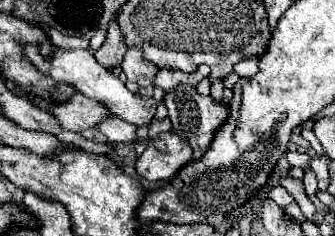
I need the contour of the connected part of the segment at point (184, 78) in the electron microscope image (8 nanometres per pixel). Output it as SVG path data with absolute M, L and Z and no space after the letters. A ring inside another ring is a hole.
M200 66L198 72L194 74L186 74L186 72L180 72L180 70L168 70L168 68L162 68L160 70L160 76L156 76L154 80L154 86L160 86L164 88L164 92L172 92L178 84L188 84L188 86L196 86L198 80L206 78L206 66Z

